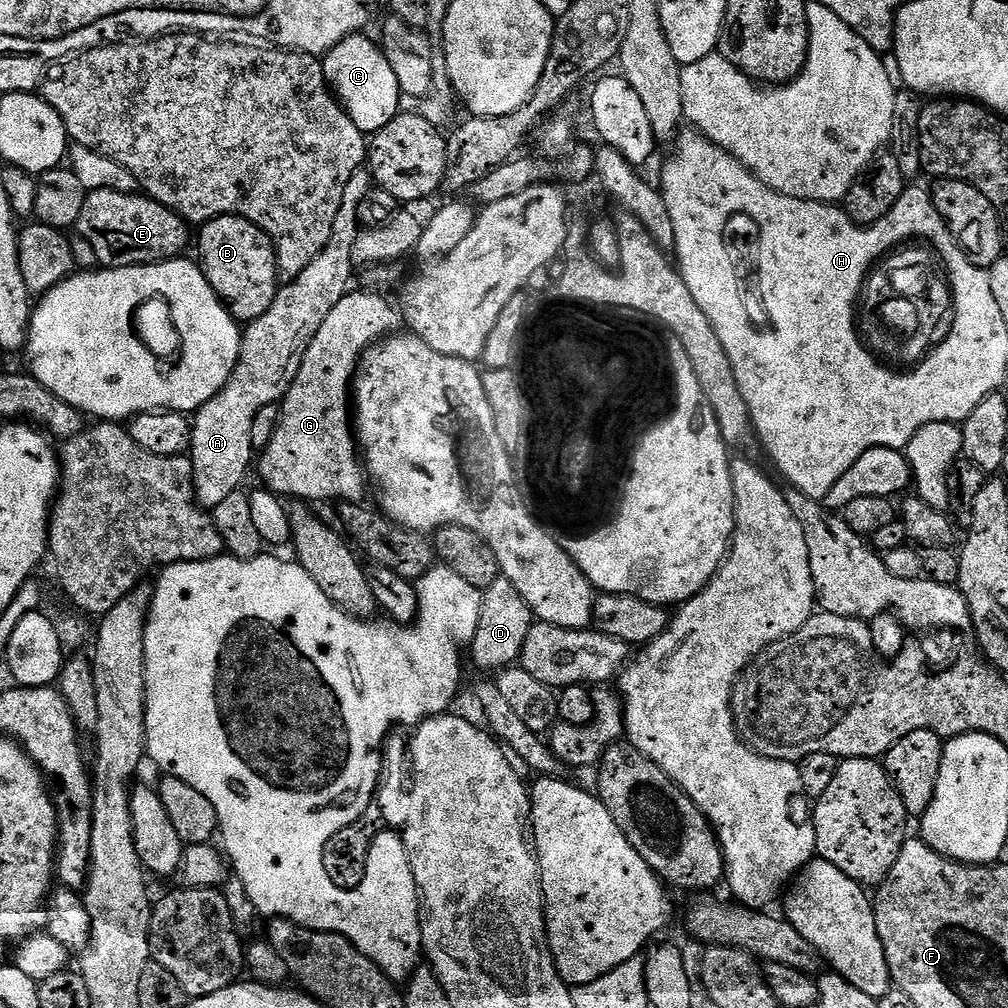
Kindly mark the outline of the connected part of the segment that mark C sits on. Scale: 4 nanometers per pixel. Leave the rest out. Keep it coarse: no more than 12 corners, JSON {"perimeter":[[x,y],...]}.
{"perimeter":[[368,34],[323,57],[324,78],[365,134],[401,111],[398,77]]}

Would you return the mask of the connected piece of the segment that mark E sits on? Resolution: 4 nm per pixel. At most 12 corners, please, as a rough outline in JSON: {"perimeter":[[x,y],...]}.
{"perimeter":[[89,192],[78,236],[106,268],[185,255],[189,225],[147,194]]}

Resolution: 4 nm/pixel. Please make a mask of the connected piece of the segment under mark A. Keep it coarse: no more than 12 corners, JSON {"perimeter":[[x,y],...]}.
{"perimeter":[[346,182],[330,242],[243,329],[226,386],[194,413],[196,503],[245,487],[250,430],[283,401],[348,295],[360,203]]}

